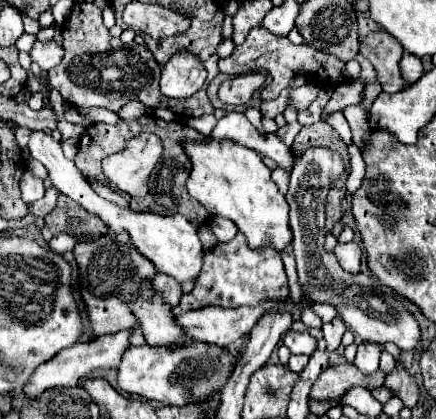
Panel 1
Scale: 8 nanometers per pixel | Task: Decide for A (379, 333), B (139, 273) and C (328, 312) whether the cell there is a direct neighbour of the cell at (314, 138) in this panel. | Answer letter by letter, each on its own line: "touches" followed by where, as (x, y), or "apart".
A: touches (330, 150)
B: apart
C: apart

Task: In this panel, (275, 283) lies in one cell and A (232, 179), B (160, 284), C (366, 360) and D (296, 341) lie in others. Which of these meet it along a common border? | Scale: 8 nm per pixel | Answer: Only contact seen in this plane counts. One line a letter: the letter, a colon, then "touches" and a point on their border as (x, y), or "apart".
A: touches (260, 245)
B: touches (178, 300)
C: apart
D: apart

